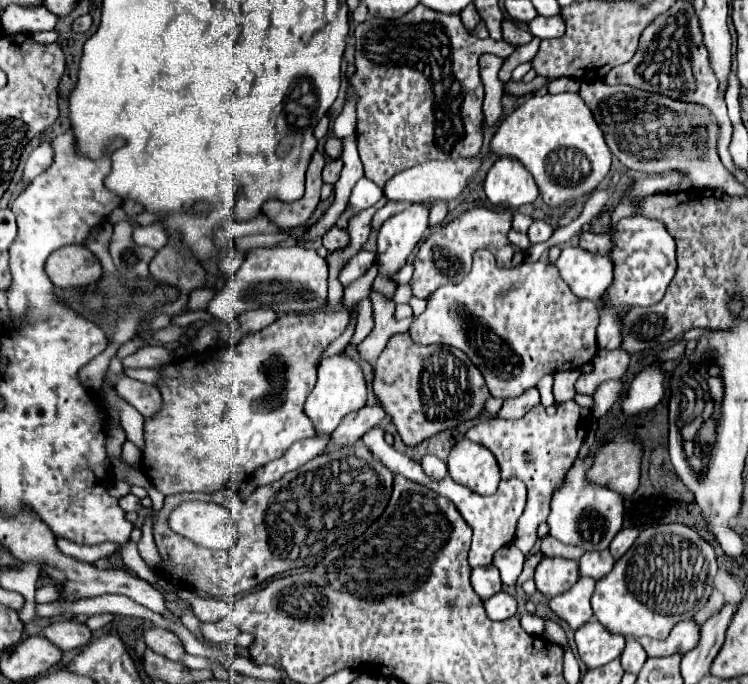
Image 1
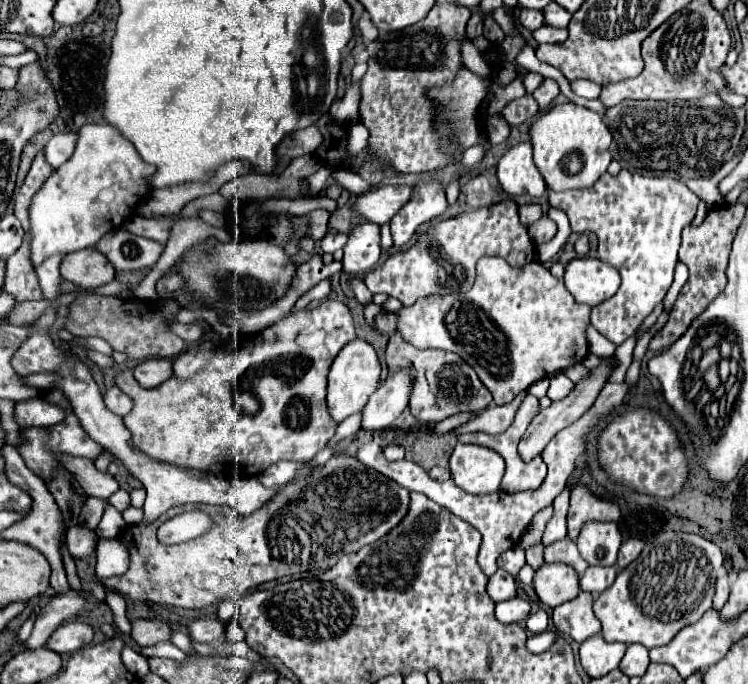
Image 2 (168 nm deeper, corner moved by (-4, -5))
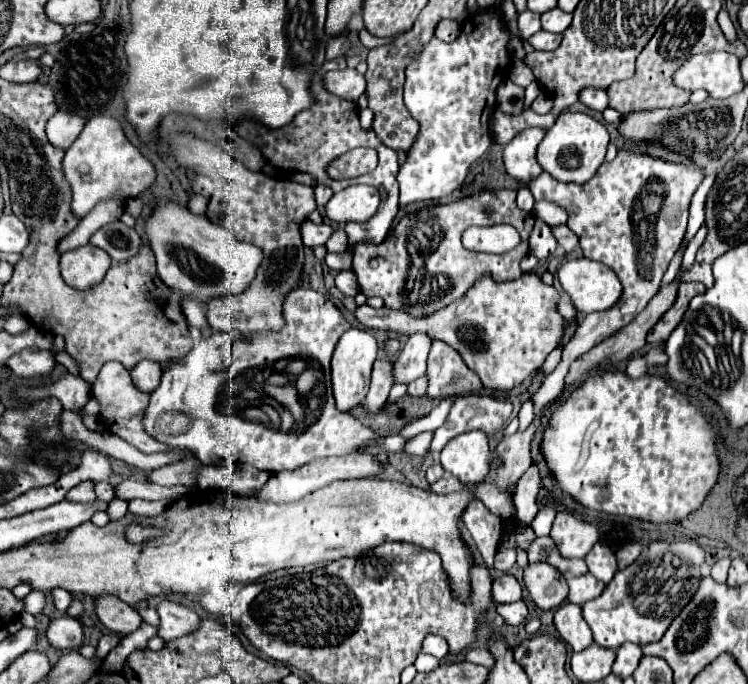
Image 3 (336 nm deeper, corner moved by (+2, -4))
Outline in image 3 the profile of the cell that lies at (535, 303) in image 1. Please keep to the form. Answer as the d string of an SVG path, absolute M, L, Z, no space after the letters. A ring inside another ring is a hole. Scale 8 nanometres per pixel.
M524 272L518 280L496 282L492 276L482 276L466 292L460 302L454 302L430 316L410 316L410 312L390 308L358 306L356 320L372 330L396 332L412 336L414 332L430 332L434 340L442 340L456 348L470 370L478 374L488 390L510 390L520 386L544 360L556 350L564 336L564 318L558 314L560 292L542 282L534 272Z

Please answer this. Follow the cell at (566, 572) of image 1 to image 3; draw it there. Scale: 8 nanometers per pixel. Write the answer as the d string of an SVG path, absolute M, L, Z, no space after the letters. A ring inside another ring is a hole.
M546 562L528 564L528 568L524 570L524 584L536 606L540 606L542 610L558 608L568 596L566 578Z

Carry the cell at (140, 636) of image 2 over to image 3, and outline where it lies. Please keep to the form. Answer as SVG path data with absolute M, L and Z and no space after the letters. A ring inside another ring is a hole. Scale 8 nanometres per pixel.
M114 596L96 598L96 614L98 614L100 622L108 630L112 630L112 632L116 632L120 636L132 634L144 622L136 608L128 606L126 602L122 602L122 600L114 598Z

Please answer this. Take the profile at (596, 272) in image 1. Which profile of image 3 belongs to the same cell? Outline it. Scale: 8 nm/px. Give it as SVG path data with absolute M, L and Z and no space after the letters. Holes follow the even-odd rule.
M576 258L564 262L558 270L558 280L580 314L606 310L614 306L622 294L618 276L596 260Z

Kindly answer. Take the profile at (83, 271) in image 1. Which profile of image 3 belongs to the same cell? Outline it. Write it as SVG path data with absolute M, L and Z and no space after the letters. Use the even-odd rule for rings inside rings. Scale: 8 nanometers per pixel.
M92 244L64 252L60 256L60 272L68 286L86 290L98 284L110 268L110 256Z

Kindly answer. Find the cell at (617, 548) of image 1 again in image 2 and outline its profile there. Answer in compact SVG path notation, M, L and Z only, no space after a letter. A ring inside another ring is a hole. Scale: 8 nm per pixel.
M628 539L628 541L624 541L622 543L622 547L620 547L620 553L618 553L618 567L620 569L624 569L626 565L630 565L640 553L642 553L642 549L644 549L644 543L640 541L640 539Z

